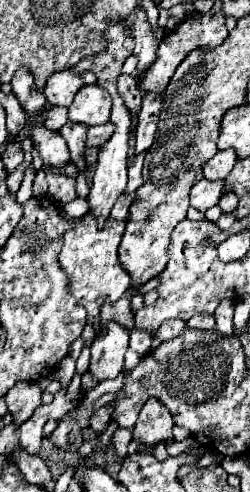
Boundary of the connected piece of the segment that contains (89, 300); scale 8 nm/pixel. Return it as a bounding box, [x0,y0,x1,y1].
[59,212,131,328]

